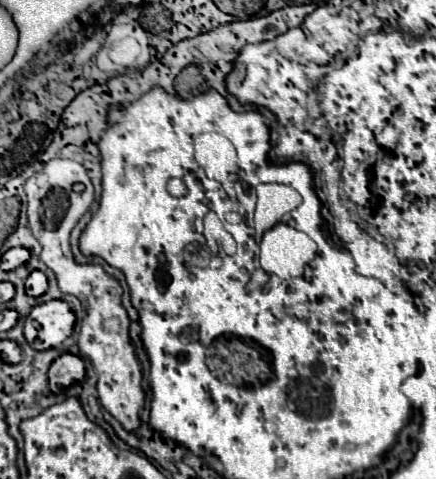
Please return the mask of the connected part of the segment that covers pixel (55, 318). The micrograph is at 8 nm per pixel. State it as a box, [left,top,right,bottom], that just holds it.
[24,299,75,351]

